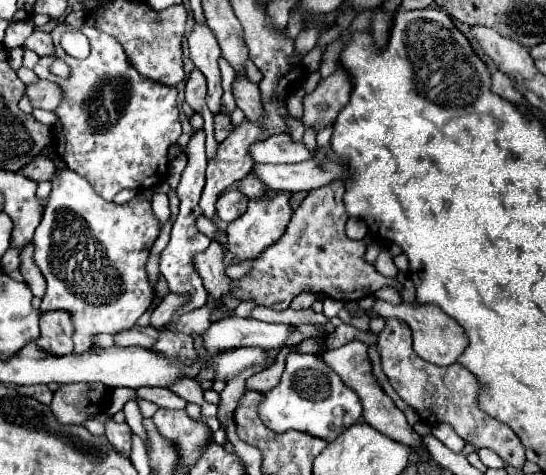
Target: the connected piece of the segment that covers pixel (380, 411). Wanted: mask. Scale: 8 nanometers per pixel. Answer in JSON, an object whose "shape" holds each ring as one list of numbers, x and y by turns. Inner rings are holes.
{"shape":[[350,341,338,349,332,349,332,351,324,351,320,355,320,359,332,369,338,373,338,377,360,397,362,401,362,407,364,407,364,413,362,413,362,419,376,427,378,431,382,431,384,435,388,435,390,439,398,441,398,443,404,443,408,447,422,447,422,439,420,435,408,425,404,413,394,405,394,401,382,391,382,387,378,385,376,377,372,375,372,363,370,363,370,357,368,357,368,347,360,341]]}

